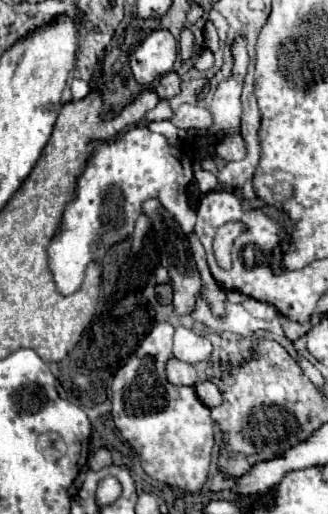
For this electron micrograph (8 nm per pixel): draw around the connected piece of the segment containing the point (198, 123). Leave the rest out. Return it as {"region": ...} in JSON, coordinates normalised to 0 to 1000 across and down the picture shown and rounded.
{"region":[[[552,204],[521,228],[521,235],[552,251],[631,253],[649,239],[649,224],[637,212],[619,212],[607,204]]]}

